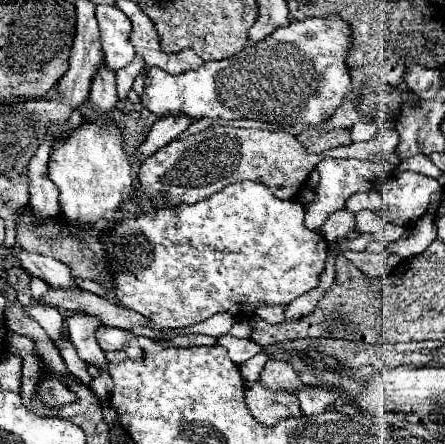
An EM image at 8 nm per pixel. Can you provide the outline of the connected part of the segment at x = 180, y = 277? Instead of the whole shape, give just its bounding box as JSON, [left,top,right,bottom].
[102,182,328,330]

